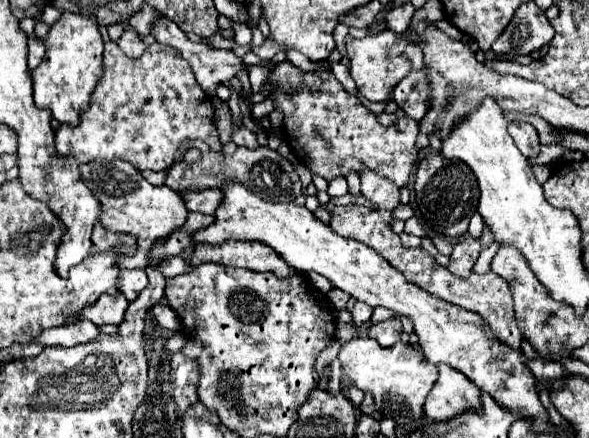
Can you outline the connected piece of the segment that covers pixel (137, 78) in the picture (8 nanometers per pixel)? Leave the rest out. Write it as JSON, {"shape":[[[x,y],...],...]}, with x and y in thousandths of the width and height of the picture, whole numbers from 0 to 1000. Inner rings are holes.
{"shape":[[[182,94],[175,121],[175,176],[158,208],[148,258],[138,263],[138,281],[131,290],[104,285],[93,299],[93,336],[104,358],[121,354],[134,372],[161,363],[216,363],[236,390],[287,386],[294,377],[297,345],[317,317],[341,317],[358,336],[358,345],[375,345],[379,336],[372,322],[372,295],[365,285],[358,221],[338,199],[338,189],[331,189],[331,171],[307,121],[277,98],[260,98],[236,135],[219,135],[209,126],[209,116],[202,116],[199,98]]]}

